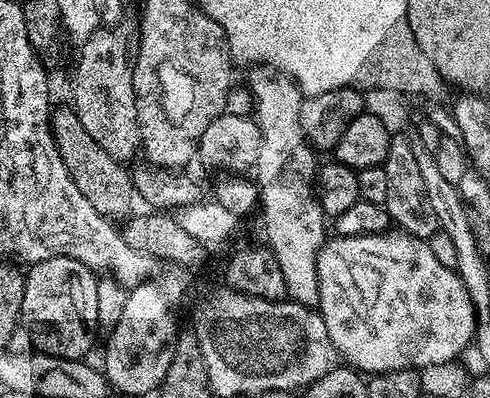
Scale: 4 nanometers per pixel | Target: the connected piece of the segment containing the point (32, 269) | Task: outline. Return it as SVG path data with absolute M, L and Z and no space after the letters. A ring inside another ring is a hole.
M57 256L41 260L39 264L29 265L25 278L22 320L32 340L38 343L35 345L50 356L63 356L69 360L85 357L87 355L85 352L94 344L94 332L99 331L96 318L96 286L99 277L91 272L88 266L84 266L80 262L76 262L72 258Z

